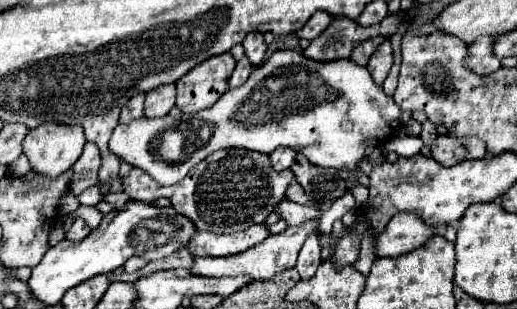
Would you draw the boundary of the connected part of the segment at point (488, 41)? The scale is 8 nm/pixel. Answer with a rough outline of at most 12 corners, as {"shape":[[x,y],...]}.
{"shape":[[491,36],[469,44],[465,68],[481,76],[499,70]]}

